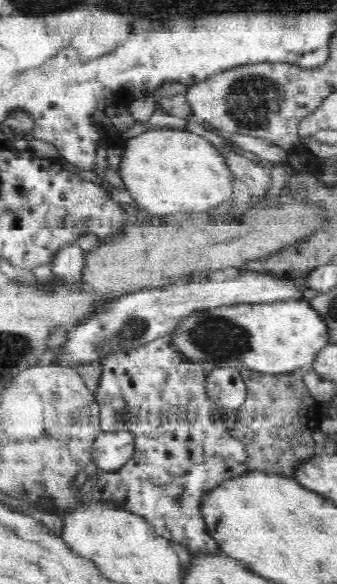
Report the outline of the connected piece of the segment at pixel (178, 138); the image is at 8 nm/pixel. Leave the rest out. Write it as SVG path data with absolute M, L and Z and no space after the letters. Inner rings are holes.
M141 127L132 136L128 135L119 174L131 197L154 215L174 215L178 211L202 213L238 197L237 175L225 152L187 129Z

